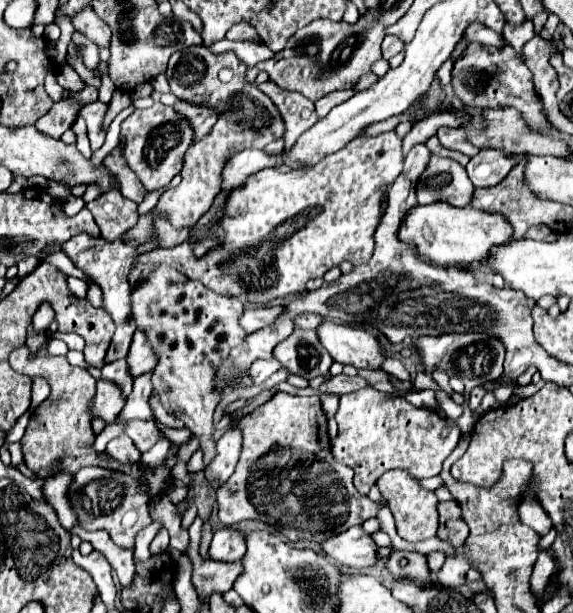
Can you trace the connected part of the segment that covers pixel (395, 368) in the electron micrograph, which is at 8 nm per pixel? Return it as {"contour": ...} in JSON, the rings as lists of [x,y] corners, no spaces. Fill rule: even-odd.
{"contour":[[[384,357],[384,361],[382,361],[382,371],[390,373],[390,375],[402,379],[402,381],[408,381],[408,379],[410,379],[410,373],[406,371],[406,367],[404,367],[398,359],[392,359],[392,357]]]}

